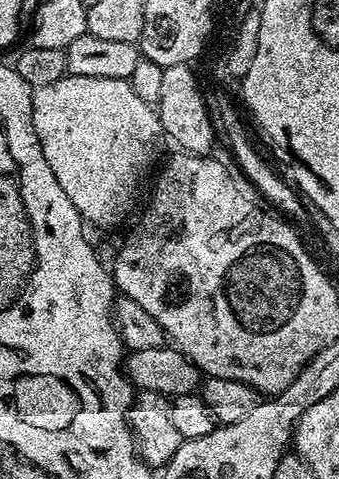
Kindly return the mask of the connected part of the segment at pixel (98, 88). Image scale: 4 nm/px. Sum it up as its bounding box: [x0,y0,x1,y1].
[33,73,162,227]

